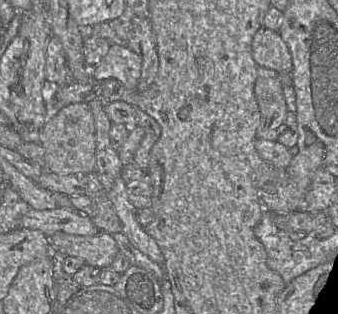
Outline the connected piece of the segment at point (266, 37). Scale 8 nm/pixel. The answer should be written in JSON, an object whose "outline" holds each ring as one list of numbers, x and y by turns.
{"outline":[[259,29,252,42,252,53,259,67,275,70,280,75,291,74,292,56,278,31]]}

